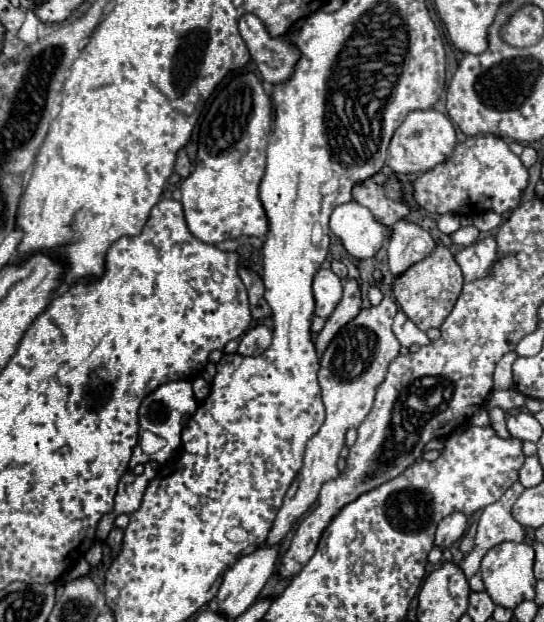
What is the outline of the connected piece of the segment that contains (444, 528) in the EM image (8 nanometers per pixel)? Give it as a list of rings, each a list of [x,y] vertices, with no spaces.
[[[453,513],[449,517],[445,517],[435,531],[435,545],[439,549],[449,549],[455,541],[459,541],[463,537],[467,529],[467,517],[463,513]]]

